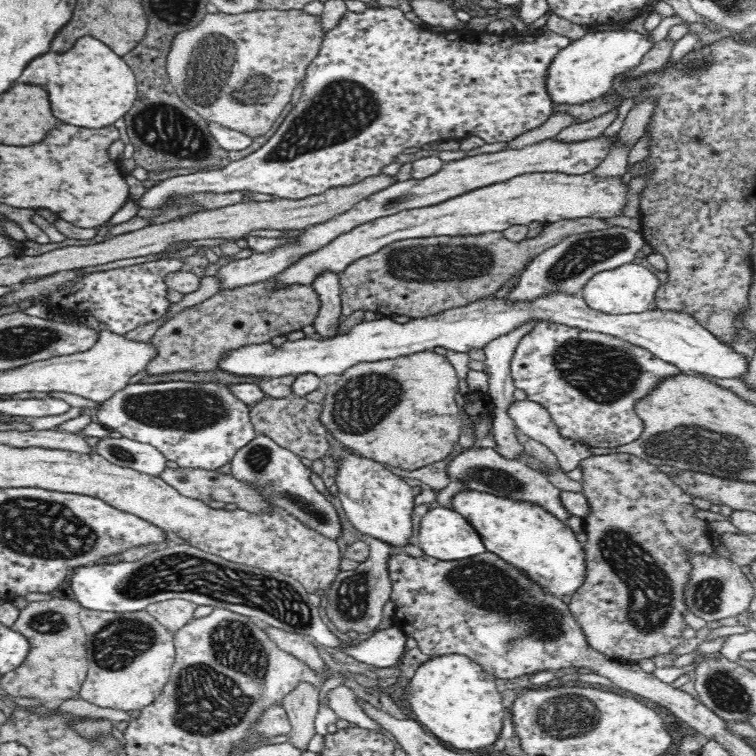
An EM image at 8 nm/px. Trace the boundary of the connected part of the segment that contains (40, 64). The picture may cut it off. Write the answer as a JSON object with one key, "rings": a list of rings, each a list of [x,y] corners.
{"rings":[[[80,38],[76,46],[64,54],[48,52],[34,58],[18,78],[22,84],[40,84],[50,92],[50,102],[54,116],[66,124],[84,128],[110,126],[122,118],[132,104],[136,103],[137,84],[132,68],[114,54],[104,42],[96,38]]]}

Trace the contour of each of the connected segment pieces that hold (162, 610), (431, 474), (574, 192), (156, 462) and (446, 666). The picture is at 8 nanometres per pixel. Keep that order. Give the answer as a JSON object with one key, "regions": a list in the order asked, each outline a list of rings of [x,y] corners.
{"regions":[[[[168,599],[149,604],[146,611],[154,616],[162,626],[175,633],[193,619],[196,608],[195,602],[186,599]]],[[[459,442],[454,444],[452,449],[452,456],[449,459],[444,459],[420,468],[416,470],[402,470],[401,468],[396,468],[388,464],[383,464],[388,468],[393,474],[400,476],[402,478],[416,478],[416,480],[421,480],[424,485],[430,486],[434,491],[439,491],[451,481],[451,478],[447,475],[447,464],[451,461],[452,457],[456,457],[463,451],[462,446]]],[[[562,172],[531,173],[510,178],[469,193],[450,198],[434,206],[403,210],[341,234],[321,249],[300,258],[275,276],[279,288],[302,284],[311,286],[322,272],[340,274],[356,262],[378,252],[392,242],[413,238],[465,237],[485,232],[503,232],[509,226],[528,225],[531,222],[550,224],[570,218],[612,218],[622,214],[626,206],[628,185],[622,177],[596,177],[593,172],[568,175]]],[[[116,435],[114,438],[108,436],[100,438],[94,452],[122,468],[132,468],[138,472],[149,474],[150,476],[160,477],[160,474],[162,474],[164,468],[166,468],[166,462],[168,462],[166,456],[164,456],[160,450],[156,449],[156,447],[119,435]]],[[[445,654],[424,662],[408,682],[405,695],[418,723],[426,726],[445,744],[450,744],[456,749],[480,752],[485,746],[494,744],[501,734],[504,704],[502,693],[496,689],[496,678],[466,655]]]]}

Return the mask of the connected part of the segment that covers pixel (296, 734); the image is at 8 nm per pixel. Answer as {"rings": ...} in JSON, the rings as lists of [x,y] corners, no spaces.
{"rings":[[[302,681],[283,698],[282,705],[288,713],[292,727],[288,732],[288,741],[302,752],[307,750],[308,742],[316,733],[319,689],[312,683]]]}

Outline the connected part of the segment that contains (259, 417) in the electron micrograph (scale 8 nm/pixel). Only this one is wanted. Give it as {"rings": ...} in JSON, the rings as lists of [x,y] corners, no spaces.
{"rings":[[[264,396],[255,405],[249,405],[249,417],[257,434],[266,435],[282,448],[286,448],[300,458],[314,461],[320,459],[329,448],[328,429],[320,421],[322,404],[312,403],[306,397],[290,396],[281,399]]]}

